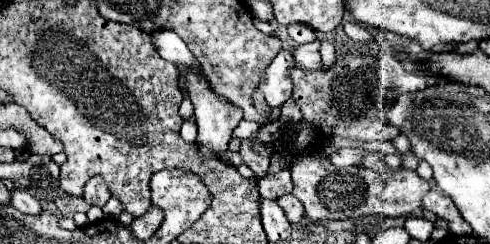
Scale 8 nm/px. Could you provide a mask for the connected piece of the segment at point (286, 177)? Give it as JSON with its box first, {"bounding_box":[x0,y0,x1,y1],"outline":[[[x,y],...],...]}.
{"bounding_box":[257,169,293,201],"outline":[[[283,169],[275,175],[265,175],[259,179],[257,183],[257,189],[259,189],[259,195],[263,199],[273,199],[277,201],[279,197],[291,193],[293,189],[293,183],[291,183],[291,169]]]}

